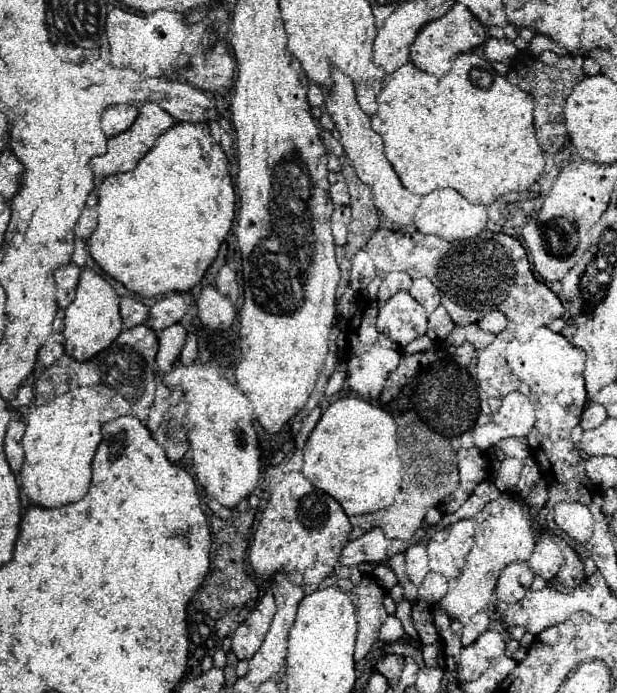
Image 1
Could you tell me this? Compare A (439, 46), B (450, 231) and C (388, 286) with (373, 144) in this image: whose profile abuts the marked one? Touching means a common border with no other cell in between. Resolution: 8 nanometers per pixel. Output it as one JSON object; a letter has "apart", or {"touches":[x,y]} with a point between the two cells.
{"A":"apart","B":{"touches":[416,211]},"C":"apart"}

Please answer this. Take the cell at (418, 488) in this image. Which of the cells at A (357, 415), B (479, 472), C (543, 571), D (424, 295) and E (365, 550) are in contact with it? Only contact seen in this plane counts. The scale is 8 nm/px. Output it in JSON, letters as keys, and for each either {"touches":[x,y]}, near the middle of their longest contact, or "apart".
{"A":{"touches":[401,476]},"B":{"touches":[458,473]},"C":"apart","D":"apart","E":{"touches":[383,533]}}

